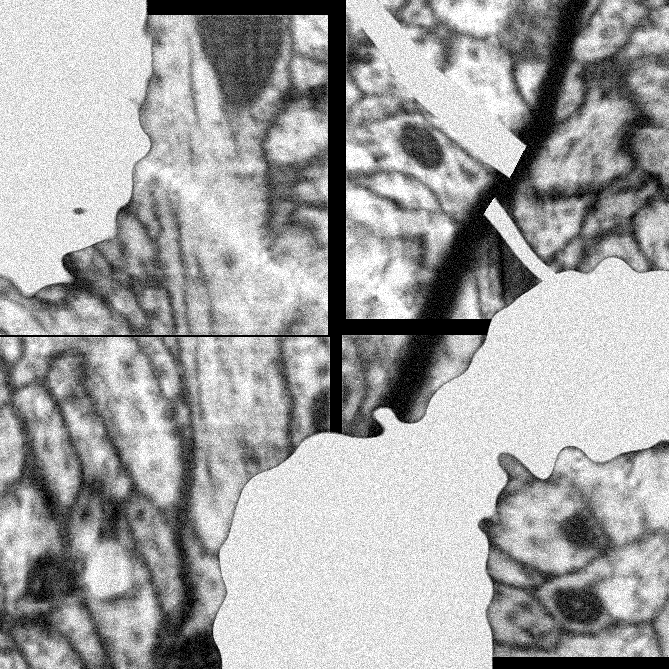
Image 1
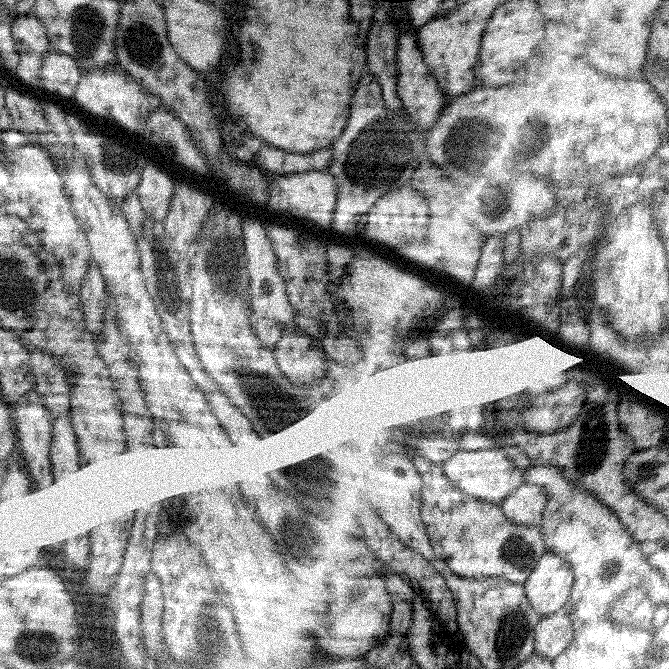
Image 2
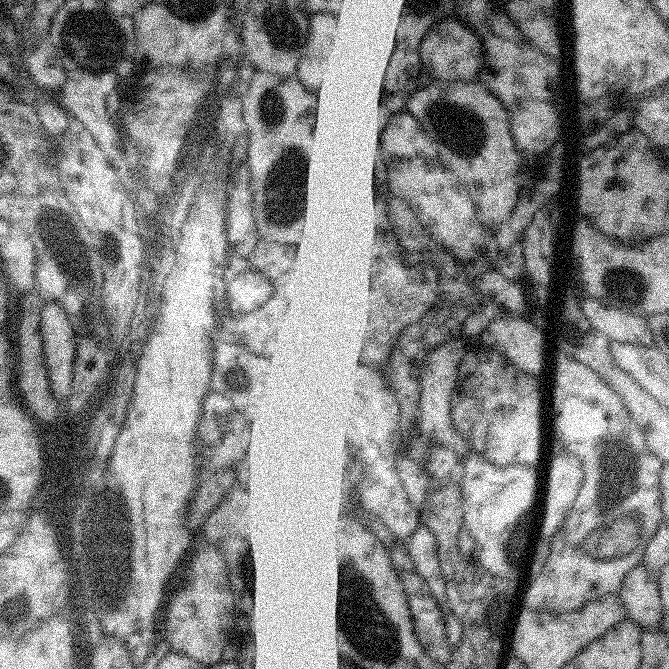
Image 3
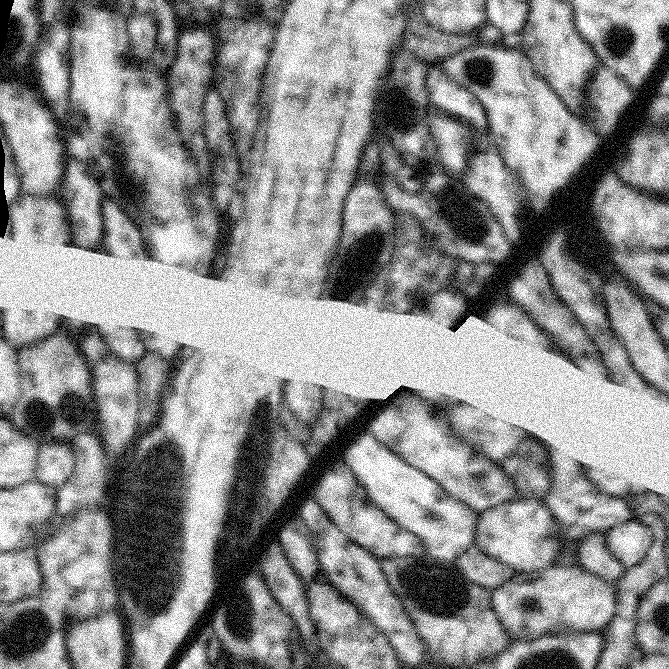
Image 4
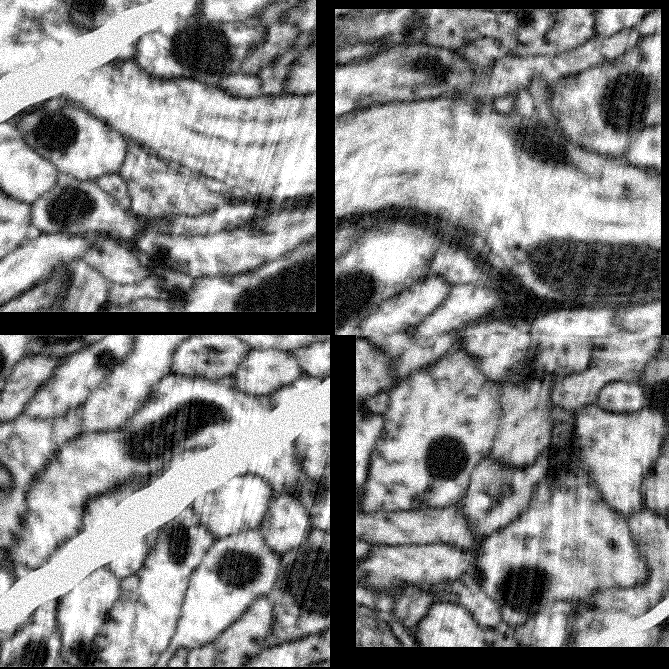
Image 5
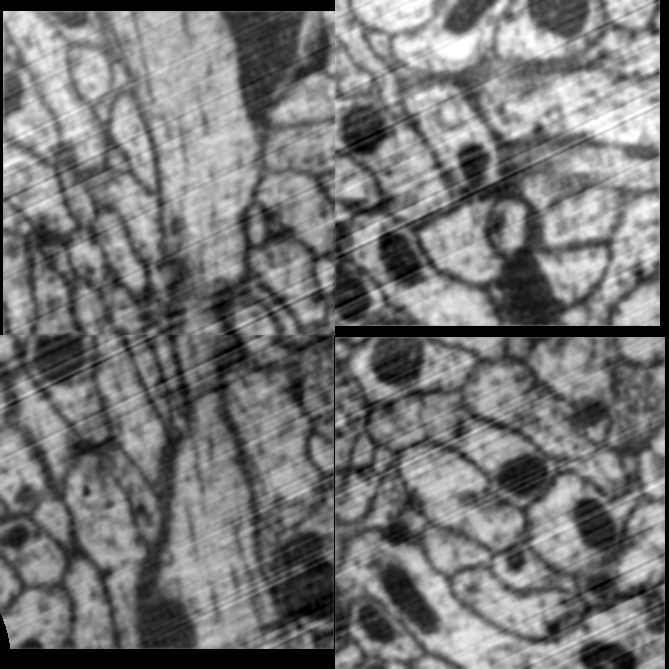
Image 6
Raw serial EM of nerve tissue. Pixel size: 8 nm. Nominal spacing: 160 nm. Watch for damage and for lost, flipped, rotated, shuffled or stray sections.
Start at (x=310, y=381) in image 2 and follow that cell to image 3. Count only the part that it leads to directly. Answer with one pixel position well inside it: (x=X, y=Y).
(x=248, y=292)

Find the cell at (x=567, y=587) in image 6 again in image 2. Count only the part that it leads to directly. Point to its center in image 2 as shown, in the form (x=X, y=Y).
(x=551, y=636)

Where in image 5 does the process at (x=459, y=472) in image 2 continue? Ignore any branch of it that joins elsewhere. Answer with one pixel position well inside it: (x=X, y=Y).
(x=82, y=609)

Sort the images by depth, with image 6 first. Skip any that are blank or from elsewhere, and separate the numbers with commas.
6, 1, 4, 5, 3, 2

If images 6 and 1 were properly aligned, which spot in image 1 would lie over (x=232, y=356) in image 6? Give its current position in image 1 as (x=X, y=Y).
(x=262, y=395)

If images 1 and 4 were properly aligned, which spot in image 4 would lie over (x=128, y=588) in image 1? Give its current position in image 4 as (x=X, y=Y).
(x=128, y=414)

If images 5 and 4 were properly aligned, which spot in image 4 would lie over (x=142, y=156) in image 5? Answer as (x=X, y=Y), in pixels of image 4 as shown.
(x=276, y=34)

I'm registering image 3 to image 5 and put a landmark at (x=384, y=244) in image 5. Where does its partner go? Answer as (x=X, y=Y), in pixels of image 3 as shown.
(x=116, y=316)

